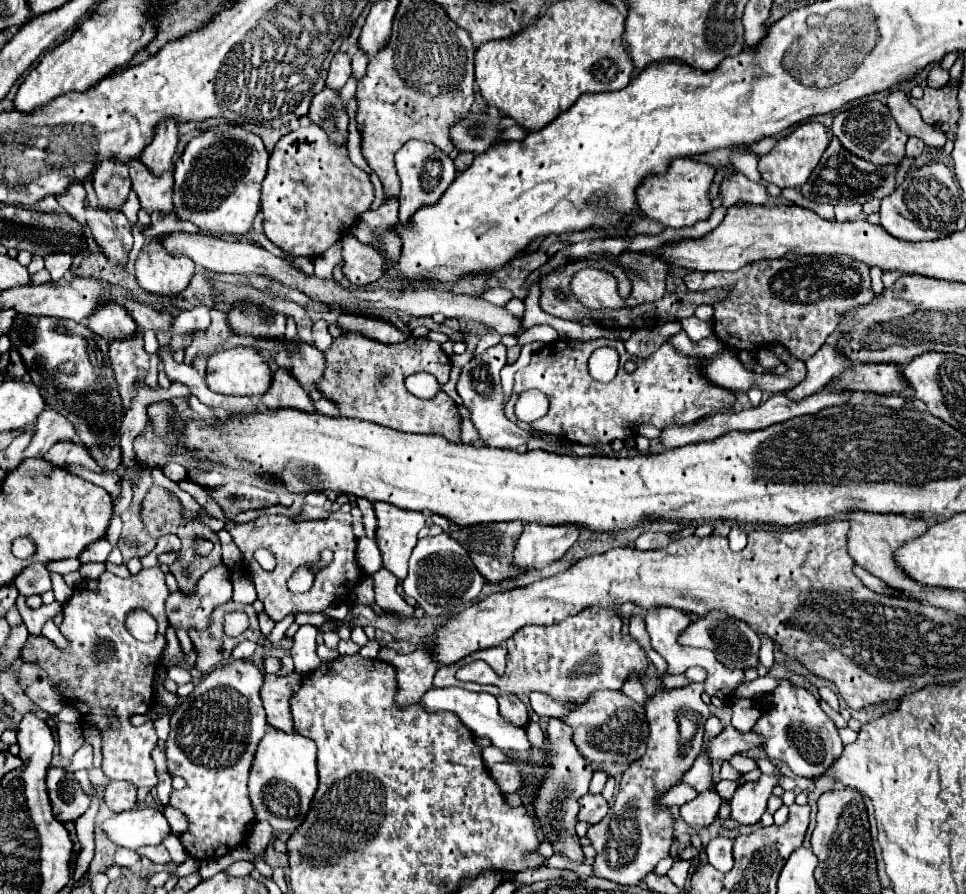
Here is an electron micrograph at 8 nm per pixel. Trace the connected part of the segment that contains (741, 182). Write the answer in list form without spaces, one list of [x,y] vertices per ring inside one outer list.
[[[736,173],[732,179],[722,181],[722,195],[724,195],[726,207],[730,207],[738,201],[744,201],[744,203],[766,203],[768,201],[766,187],[752,183],[742,173]]]

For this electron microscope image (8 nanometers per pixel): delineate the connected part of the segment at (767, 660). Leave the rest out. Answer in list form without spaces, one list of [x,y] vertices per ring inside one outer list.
[[[760,635],[762,647],[760,647],[760,663],[770,669],[774,663],[774,641],[768,635]]]

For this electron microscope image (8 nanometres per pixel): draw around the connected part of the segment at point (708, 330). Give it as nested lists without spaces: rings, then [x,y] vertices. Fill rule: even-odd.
[[[687,317],[680,320],[686,335],[692,339],[692,341],[700,341],[704,337],[710,337],[712,335],[712,325],[706,323],[706,321],[700,321],[696,317]]]

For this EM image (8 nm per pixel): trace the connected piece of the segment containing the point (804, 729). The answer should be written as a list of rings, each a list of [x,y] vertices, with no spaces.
[[[778,679],[776,689],[768,693],[766,699],[768,705],[762,707],[762,715],[752,731],[764,739],[762,749],[768,759],[784,761],[798,777],[822,777],[824,771],[842,755],[844,743],[832,719],[822,711],[818,699],[788,679]]]

